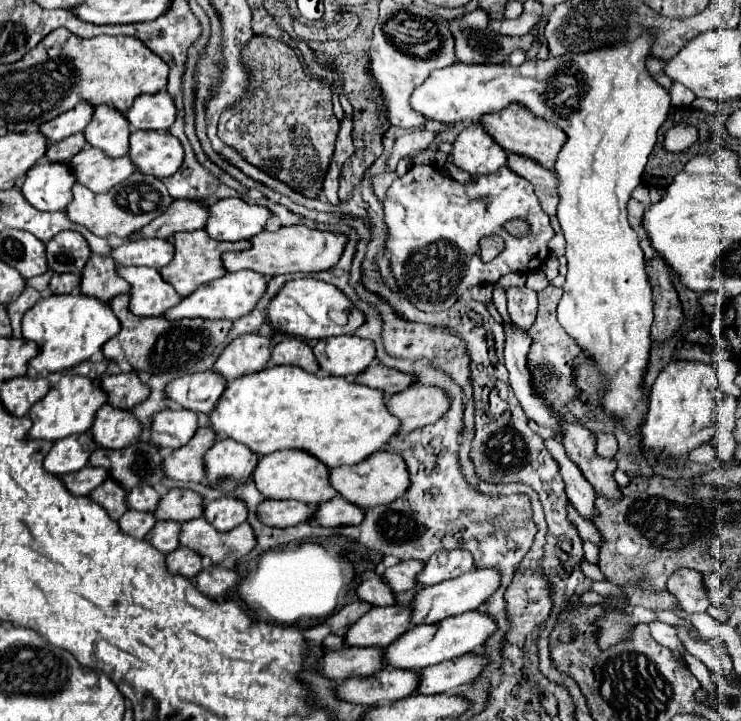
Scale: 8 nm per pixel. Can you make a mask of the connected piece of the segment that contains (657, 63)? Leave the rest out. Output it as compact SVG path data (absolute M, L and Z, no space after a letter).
M647 58L647 62L645 62L645 68L647 68L647 72L651 74L651 78L653 78L657 84L661 84L665 90L669 90L673 82L671 82L671 80L665 76L665 72L663 72L663 64L665 64L665 62L661 62L661 60Z

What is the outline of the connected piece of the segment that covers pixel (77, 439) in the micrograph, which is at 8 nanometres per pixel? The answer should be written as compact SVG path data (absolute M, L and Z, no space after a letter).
M89 434L67 436L65 440L57 440L51 446L51 450L43 462L43 468L57 476L77 472L87 466L87 460L95 448L97 448L97 444L93 442L93 438Z

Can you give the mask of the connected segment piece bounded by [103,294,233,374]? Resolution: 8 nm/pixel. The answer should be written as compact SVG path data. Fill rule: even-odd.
M119 294L109 300L111 310L121 322L121 332L111 338L103 346L103 356L113 362L129 362L131 368L137 372L149 372L149 374L181 374L187 372L195 360L209 356L227 336L233 322L229 320L167 320L163 316L159 318L137 318L129 312L129 294Z

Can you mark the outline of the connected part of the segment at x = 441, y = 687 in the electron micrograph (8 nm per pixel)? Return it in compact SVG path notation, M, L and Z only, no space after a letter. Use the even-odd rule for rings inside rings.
M467 654L461 658L453 658L449 662L441 662L437 666L427 666L419 672L417 694L449 694L453 692L453 688L469 684L469 680L477 678L485 664L485 658L477 654Z

